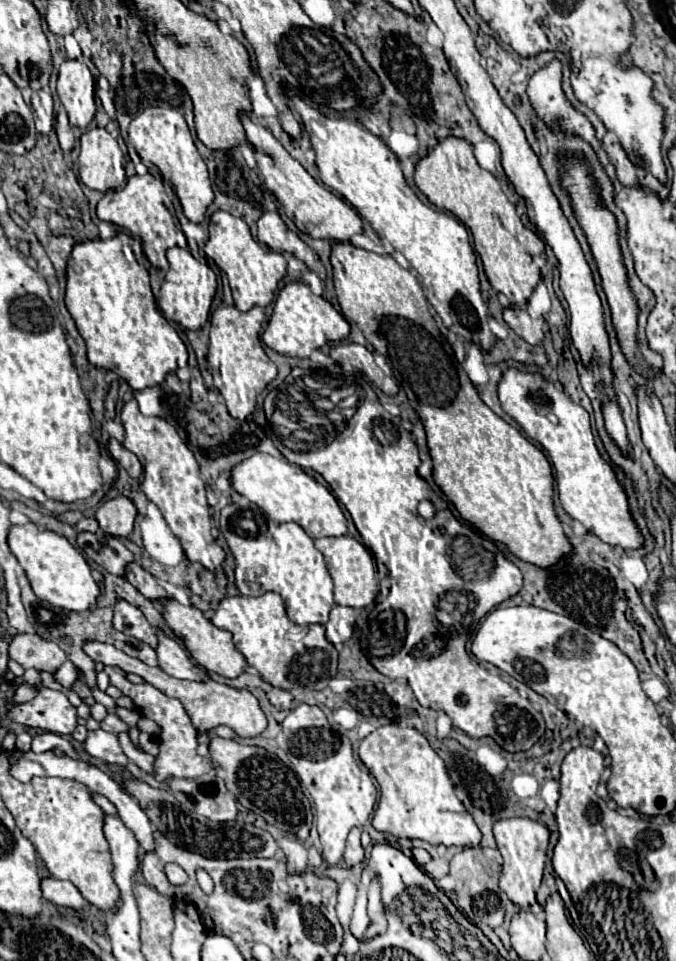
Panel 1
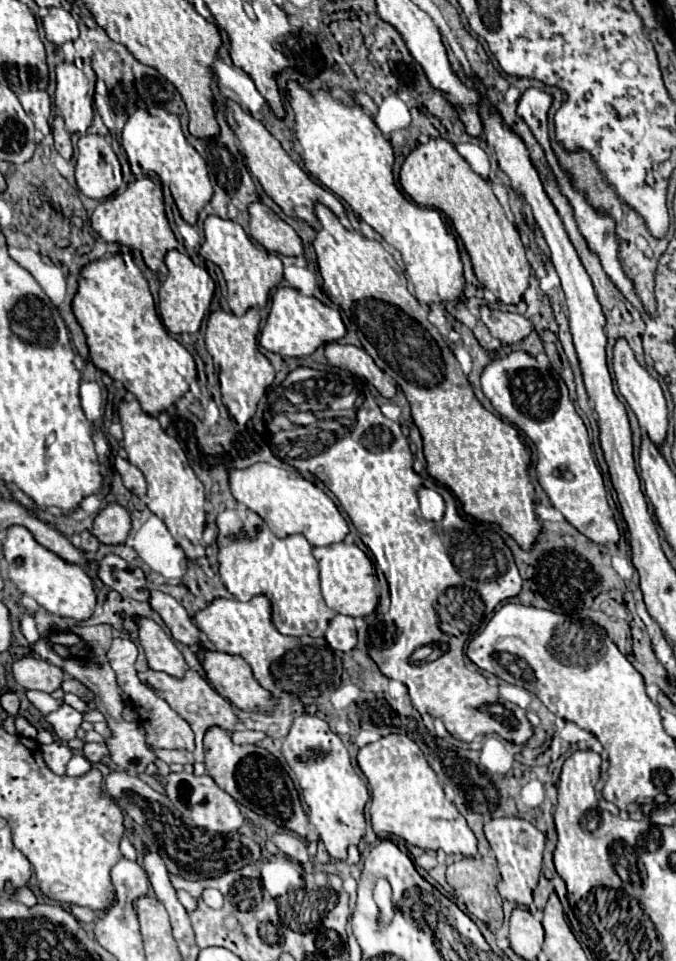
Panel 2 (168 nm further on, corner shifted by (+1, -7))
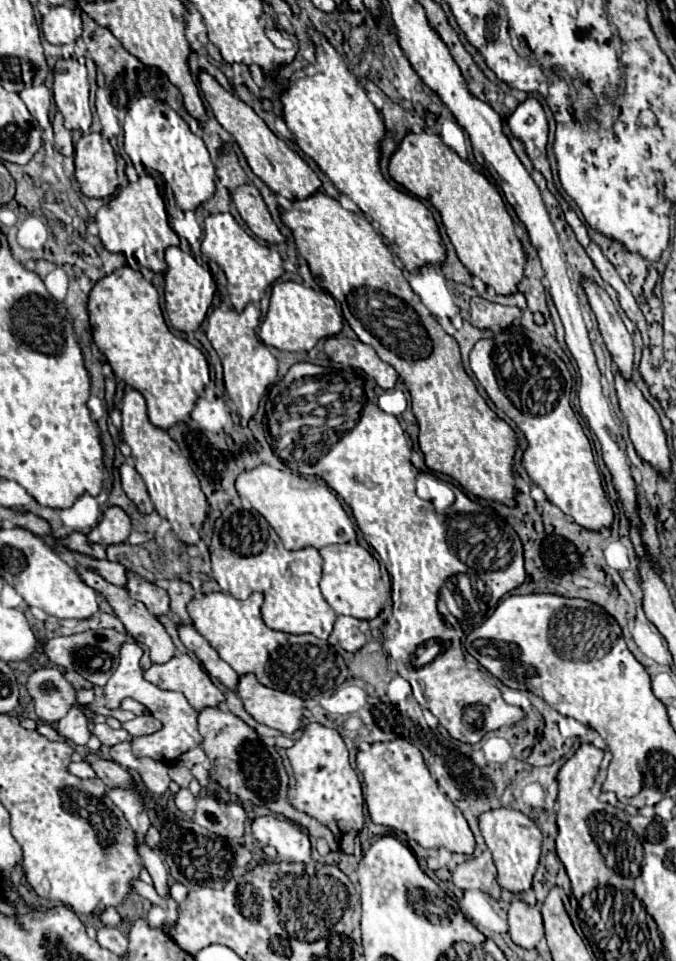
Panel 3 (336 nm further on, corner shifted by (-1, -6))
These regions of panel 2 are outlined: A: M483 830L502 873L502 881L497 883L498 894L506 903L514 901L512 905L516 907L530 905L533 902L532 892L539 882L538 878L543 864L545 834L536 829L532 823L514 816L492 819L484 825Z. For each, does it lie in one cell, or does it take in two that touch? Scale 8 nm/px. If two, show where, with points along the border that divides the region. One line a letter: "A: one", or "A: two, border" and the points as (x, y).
A: one

